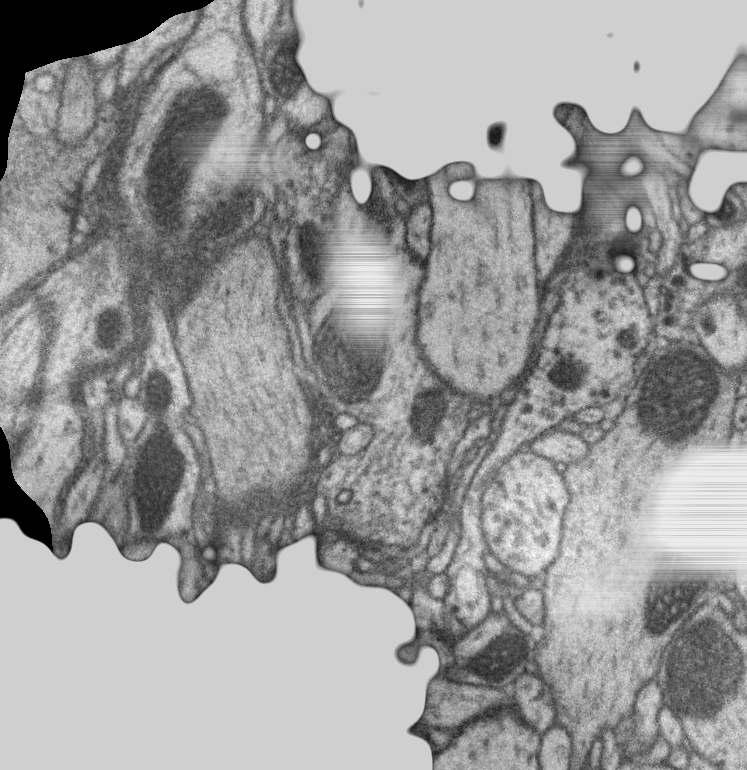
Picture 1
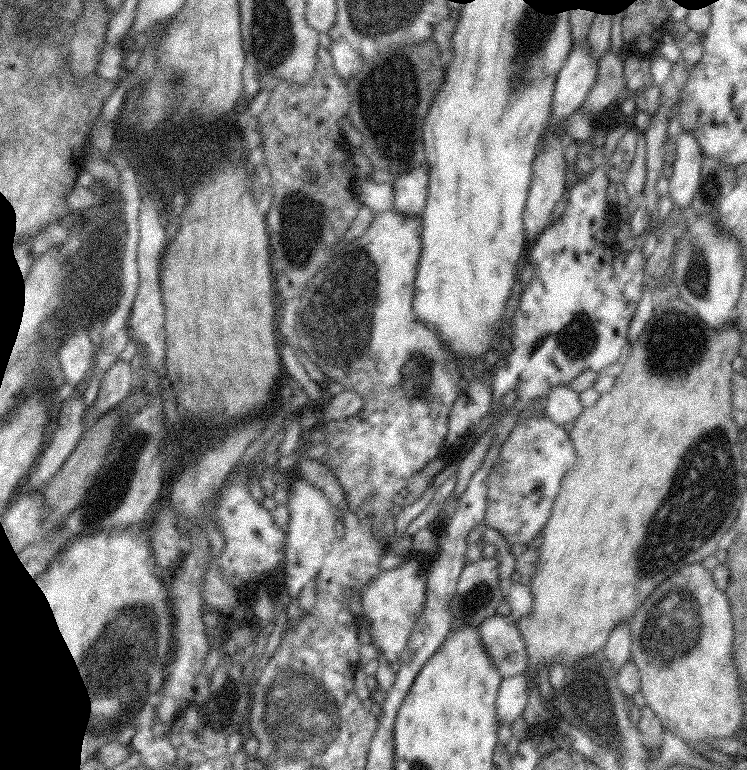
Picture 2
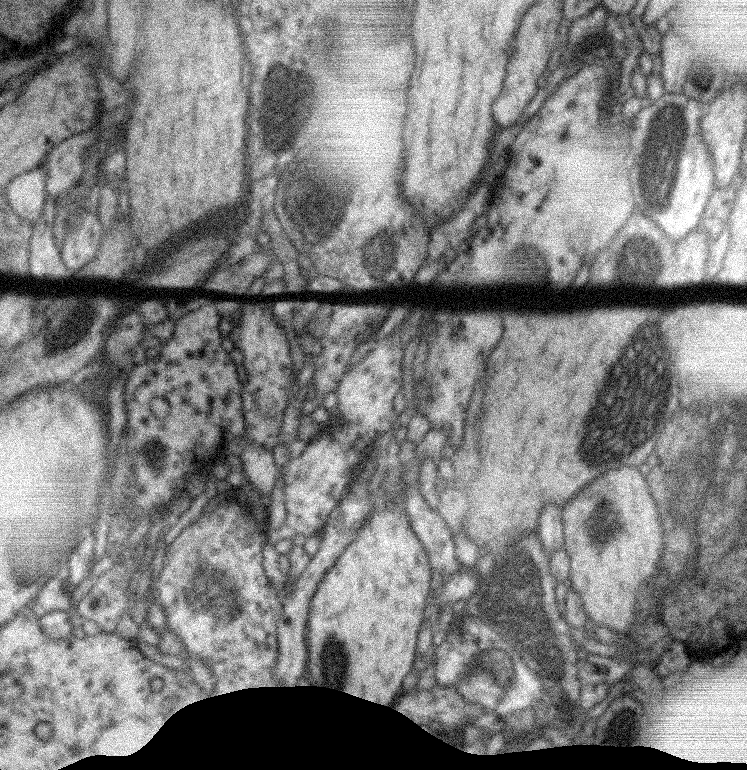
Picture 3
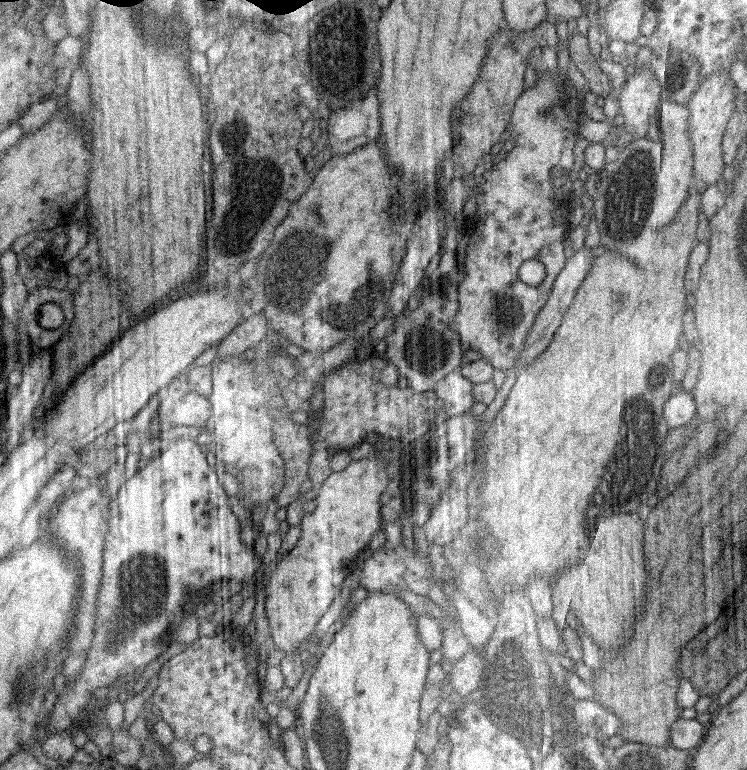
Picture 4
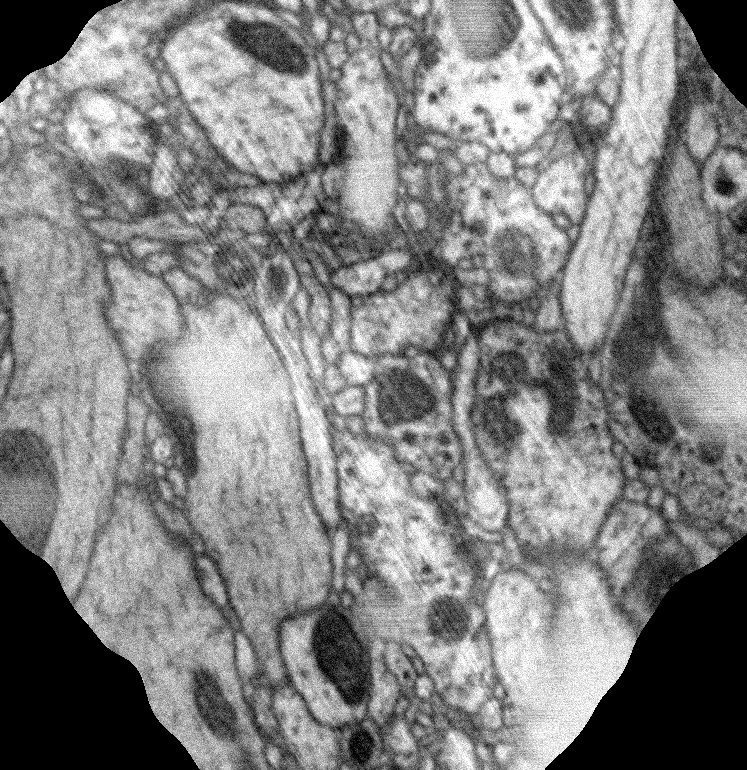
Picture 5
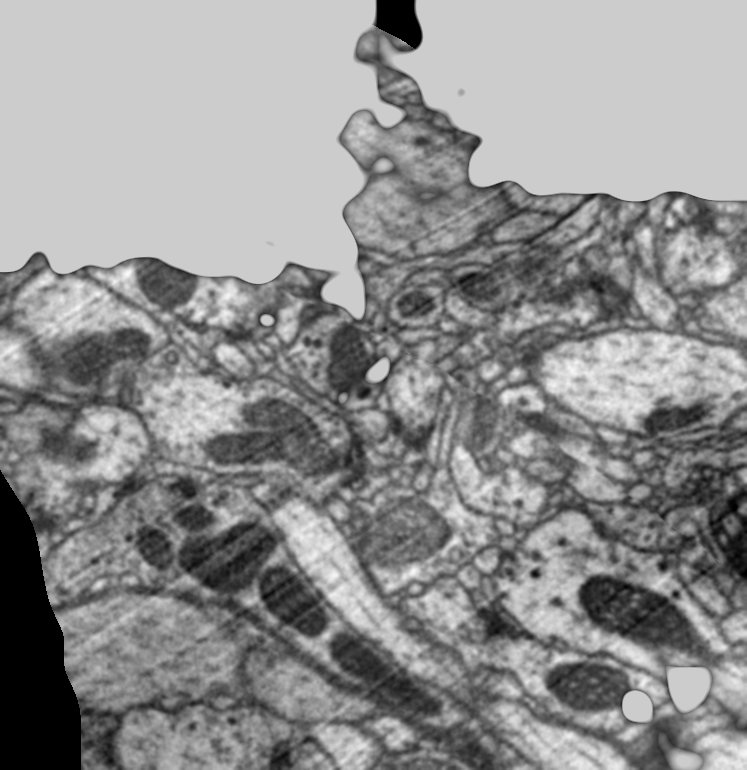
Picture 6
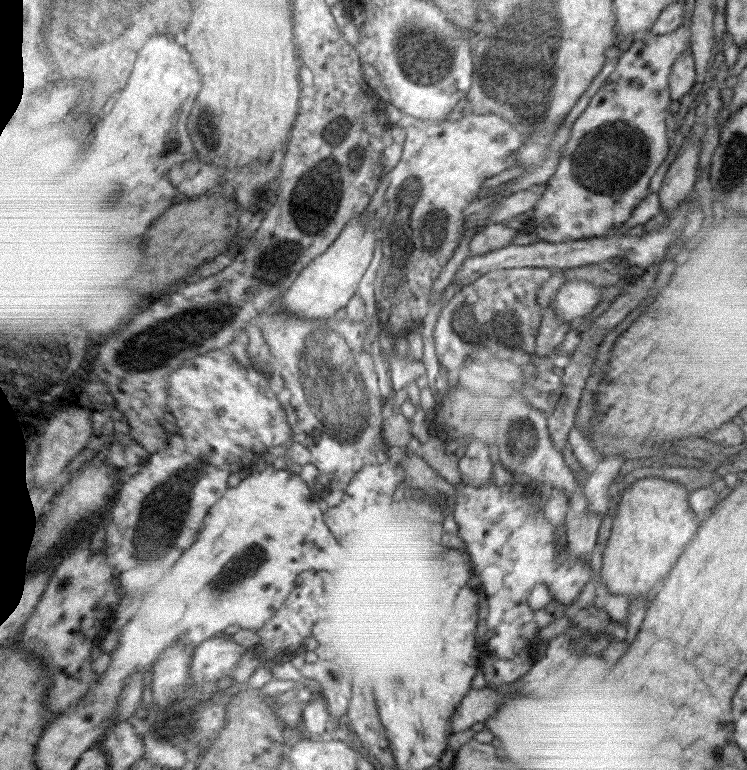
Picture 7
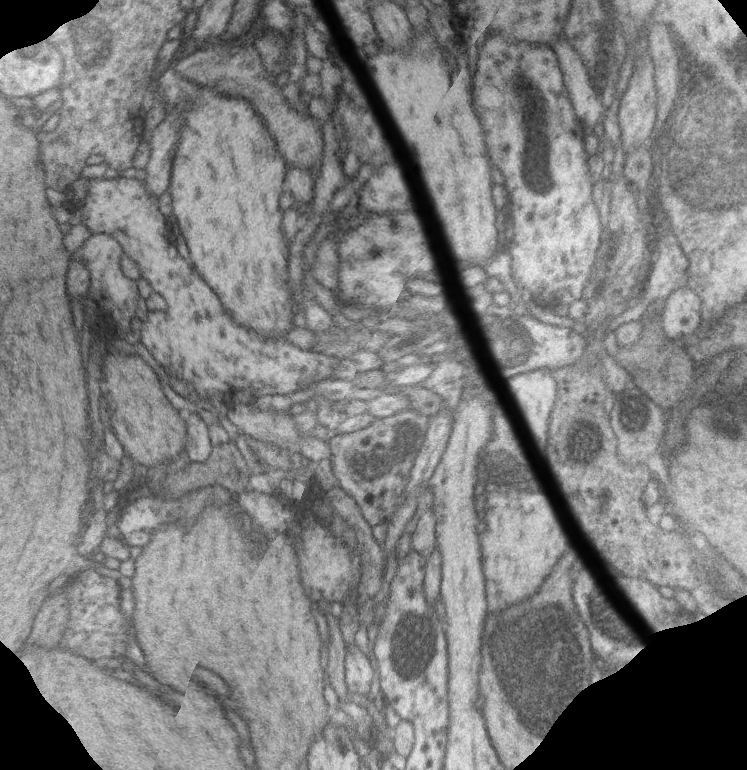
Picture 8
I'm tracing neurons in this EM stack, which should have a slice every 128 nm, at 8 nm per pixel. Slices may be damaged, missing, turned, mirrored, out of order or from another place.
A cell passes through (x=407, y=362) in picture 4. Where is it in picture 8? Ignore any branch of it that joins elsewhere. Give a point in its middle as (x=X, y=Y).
(x=372, y=460)

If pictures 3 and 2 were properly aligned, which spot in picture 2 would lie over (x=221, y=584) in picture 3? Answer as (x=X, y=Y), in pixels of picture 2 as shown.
(x=313, y=708)

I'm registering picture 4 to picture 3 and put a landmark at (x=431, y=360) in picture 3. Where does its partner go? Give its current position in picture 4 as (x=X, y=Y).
(x=414, y=479)

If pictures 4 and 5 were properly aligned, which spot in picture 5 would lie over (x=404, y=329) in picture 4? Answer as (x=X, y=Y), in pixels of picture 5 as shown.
(x=435, y=398)

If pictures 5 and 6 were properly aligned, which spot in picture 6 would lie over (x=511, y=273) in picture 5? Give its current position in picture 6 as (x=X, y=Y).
(x=399, y=516)

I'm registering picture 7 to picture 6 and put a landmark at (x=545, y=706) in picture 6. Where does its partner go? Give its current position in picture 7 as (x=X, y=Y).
(x=140, y=476)

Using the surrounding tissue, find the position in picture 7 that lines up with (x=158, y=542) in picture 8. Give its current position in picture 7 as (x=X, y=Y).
(x=715, y=410)

